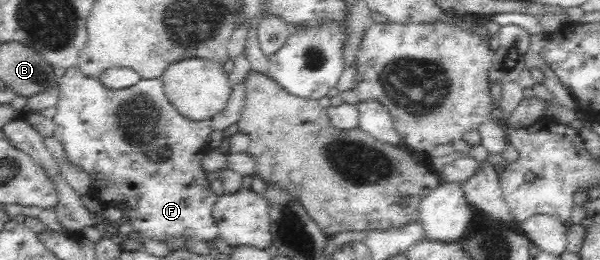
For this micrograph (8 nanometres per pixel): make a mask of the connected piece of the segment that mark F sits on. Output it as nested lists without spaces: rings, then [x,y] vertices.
[[[74,65],[66,68],[66,72],[64,72],[62,78],[57,78],[57,86],[59,98],[54,106],[55,115],[52,118],[56,125],[53,137],[64,144],[72,161],[80,163],[84,167],[84,170],[92,175],[90,190],[94,196],[98,196],[107,206],[118,206],[118,208],[122,208],[121,210],[123,210],[124,214],[130,218],[131,230],[140,232],[141,236],[146,239],[166,241],[170,238],[192,238],[195,236],[197,239],[206,242],[219,237],[218,227],[211,217],[212,207],[218,195],[214,190],[210,189],[210,183],[206,179],[207,172],[200,165],[200,160],[206,154],[206,147],[209,145],[209,134],[213,131],[209,119],[195,121],[188,120],[184,115],[181,115],[165,96],[161,77],[142,79],[129,88],[113,90],[104,86],[99,76],[88,76],[86,73],[81,72],[78,65]]]

